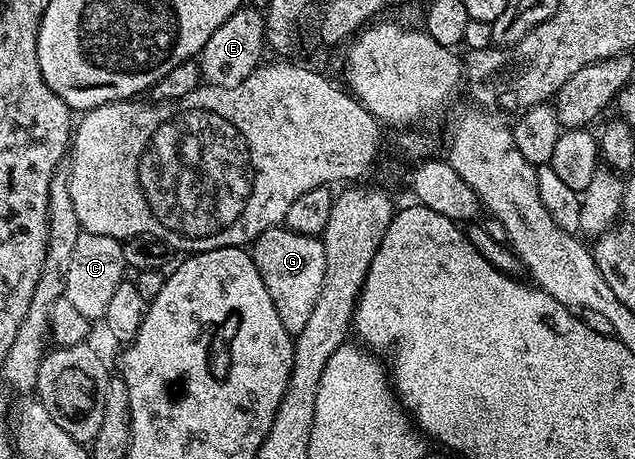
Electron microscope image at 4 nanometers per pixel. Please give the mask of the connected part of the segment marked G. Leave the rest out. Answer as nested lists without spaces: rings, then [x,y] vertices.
[[[286,227],[267,229],[255,238],[250,246],[251,258],[263,283],[273,307],[277,309],[277,319],[281,319],[281,327],[292,335],[298,335],[301,327],[309,323],[309,315],[313,315],[313,307],[317,303],[317,295],[321,295],[321,287],[325,277],[325,251],[319,237],[310,237]]]

